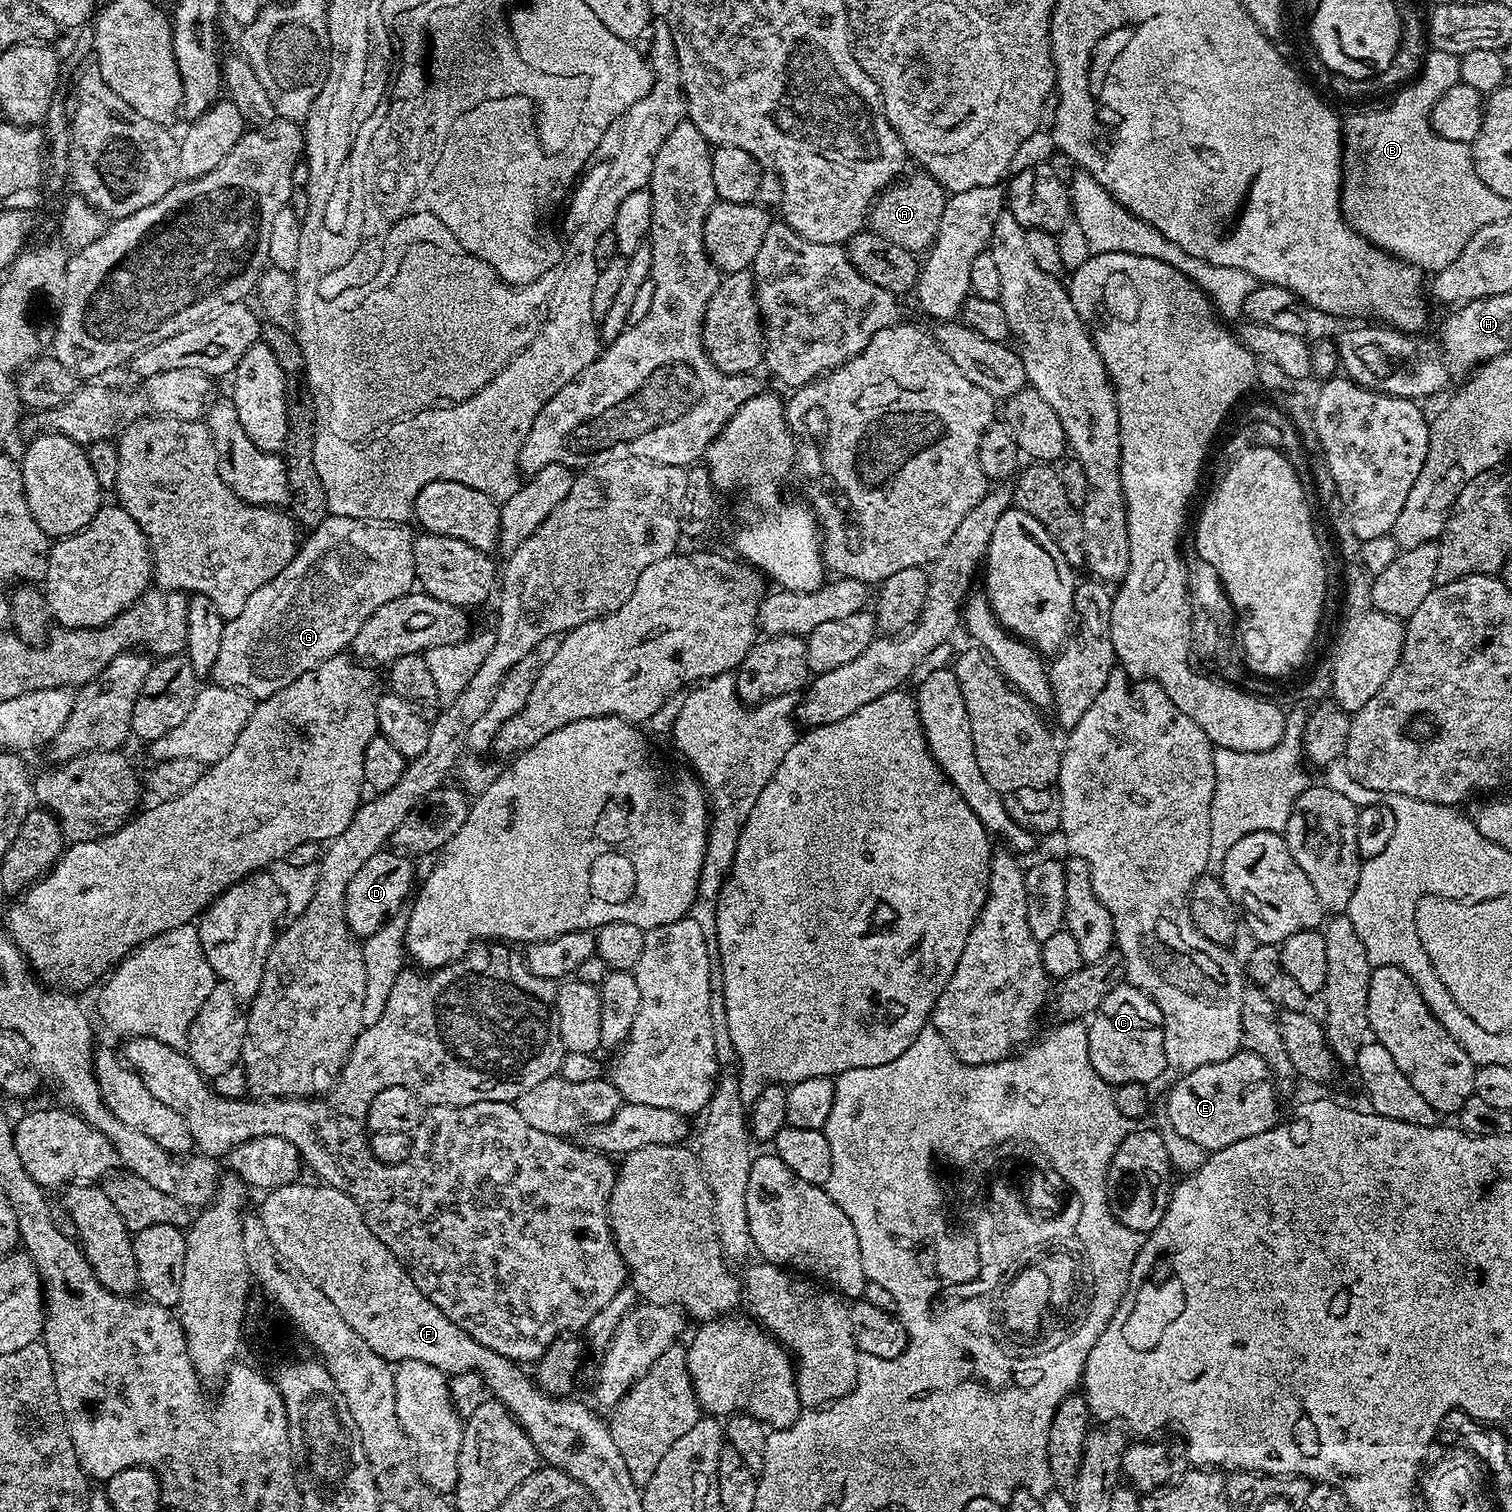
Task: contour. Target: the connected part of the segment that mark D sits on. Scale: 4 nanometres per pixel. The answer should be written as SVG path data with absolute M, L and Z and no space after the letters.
M381 850L378 854L374 854L374 858L370 858L370 862L366 862L366 866L362 866L362 870L358 870L358 874L354 874L354 878L350 878L350 886L346 886L344 895L344 909L346 910L348 929L352 931L353 936L357 938L372 936L384 923L405 907L404 899L408 895L411 897L414 892L411 863L413 864L413 861L399 851Z

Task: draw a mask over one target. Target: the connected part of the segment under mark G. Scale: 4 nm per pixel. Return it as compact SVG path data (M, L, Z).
M330 514L318 527L311 529L305 540L303 537L296 549L296 557L289 562L286 570L282 570L278 578L266 582L266 586L254 590L254 594L246 598L242 614L225 623L218 662L214 662L212 667L211 683L233 688L259 702L290 686L323 660L341 655L378 606L386 606L386 602L402 598L413 591L417 583L412 545L414 532L404 527L408 526L400 522L373 522Z

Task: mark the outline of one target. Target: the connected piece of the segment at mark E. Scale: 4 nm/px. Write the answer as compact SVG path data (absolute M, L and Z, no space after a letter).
M1241 1050L1226 1058L1226 1062L1214 1062L1210 1066L1198 1066L1198 1070L1190 1070L1179 1077L1180 1080L1168 1092L1168 1125L1171 1131L1182 1134L1182 1138L1190 1138L1190 1142L1198 1142L1210 1154L1222 1150L1226 1146L1234 1146L1242 1138L1254 1138L1266 1130L1275 1128L1276 1117L1276 1084L1274 1073L1264 1059L1258 1054Z

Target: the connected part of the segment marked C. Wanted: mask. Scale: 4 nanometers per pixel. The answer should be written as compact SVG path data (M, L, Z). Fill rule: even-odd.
M1121 982L1102 998L1088 1025L1088 1049L1094 1070L1107 1084L1126 1082L1151 1085L1168 1068L1164 1045L1162 1010L1148 995L1133 984Z

